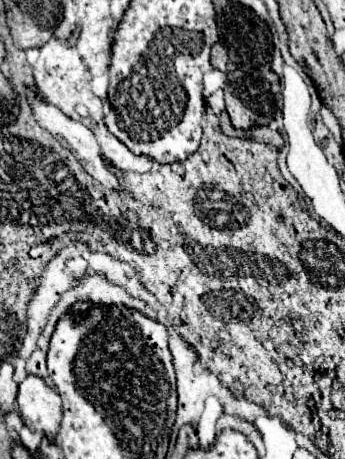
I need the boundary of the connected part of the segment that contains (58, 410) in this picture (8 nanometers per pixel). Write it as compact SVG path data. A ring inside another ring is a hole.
M26 376L18 390L18 412L32 432L54 440L62 420L62 400L56 390L48 388L42 378Z

